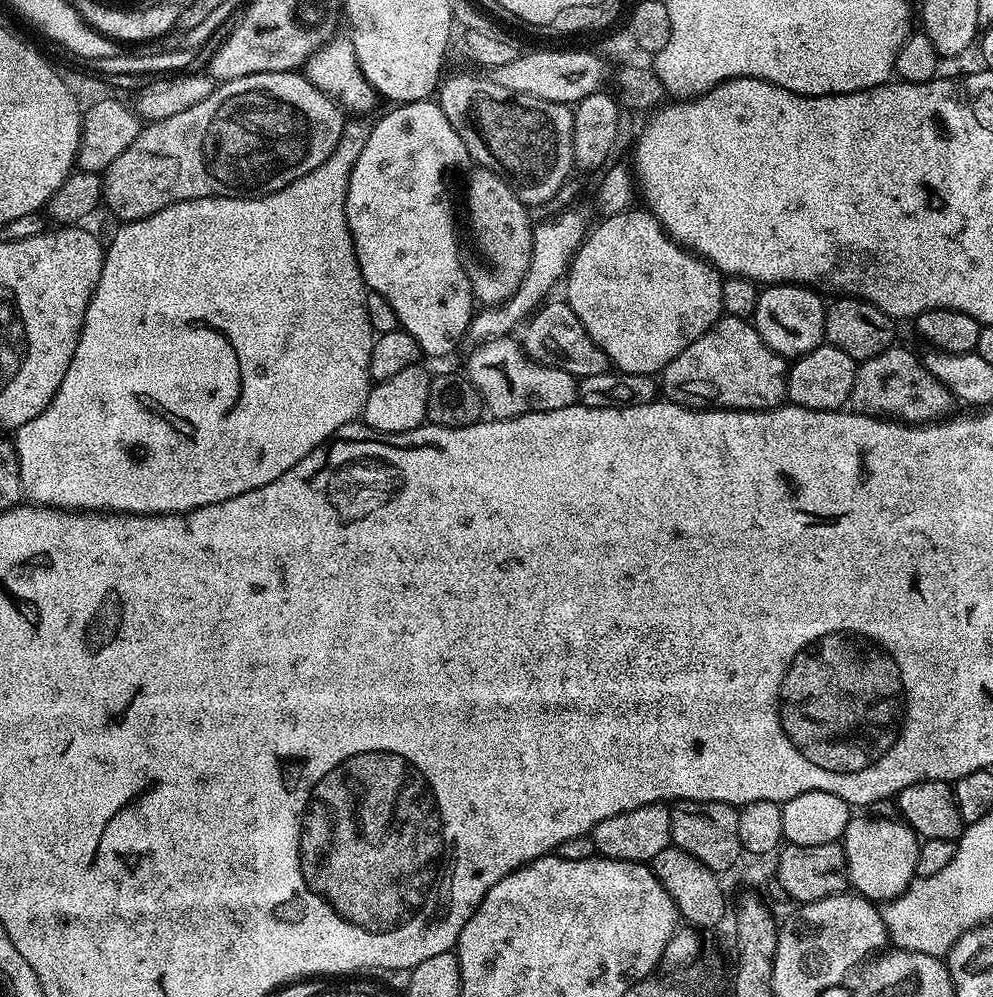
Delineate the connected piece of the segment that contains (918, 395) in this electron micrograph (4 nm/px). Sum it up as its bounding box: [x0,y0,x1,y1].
[850,346,952,426]

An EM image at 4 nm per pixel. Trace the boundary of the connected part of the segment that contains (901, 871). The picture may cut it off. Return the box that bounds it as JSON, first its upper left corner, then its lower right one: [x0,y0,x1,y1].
[842,815,920,902]

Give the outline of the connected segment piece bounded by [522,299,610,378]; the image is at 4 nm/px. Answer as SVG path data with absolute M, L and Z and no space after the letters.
M563 299L555 300L545 303L527 321L528 329L524 332L524 340L522 339L524 351L532 359L539 360L541 364L553 364L577 378L609 371L610 361L607 354L592 341L590 334L586 334L571 306Z

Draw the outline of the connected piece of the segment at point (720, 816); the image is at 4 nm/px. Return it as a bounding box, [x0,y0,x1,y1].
[670,800,742,874]

